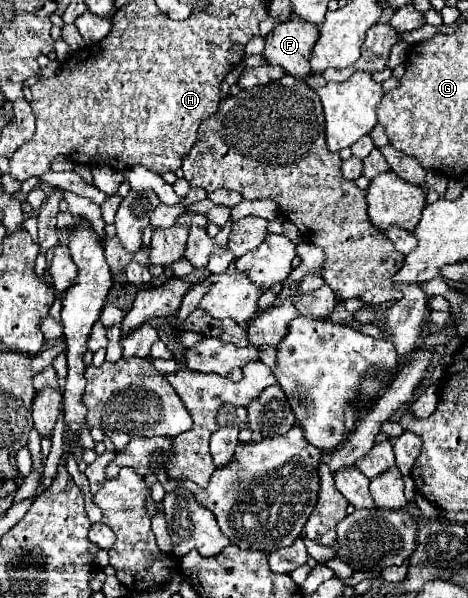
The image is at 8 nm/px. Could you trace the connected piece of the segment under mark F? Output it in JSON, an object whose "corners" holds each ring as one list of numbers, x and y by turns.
{"corners":[[301,18,279,22,265,40,265,58,269,64,281,66,295,78,309,76,309,58,317,42,319,28]]}

